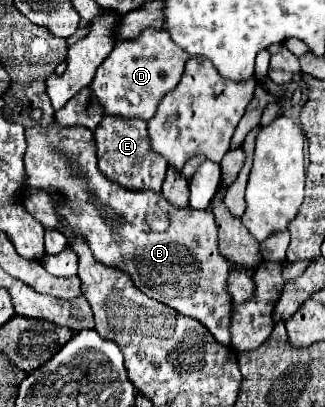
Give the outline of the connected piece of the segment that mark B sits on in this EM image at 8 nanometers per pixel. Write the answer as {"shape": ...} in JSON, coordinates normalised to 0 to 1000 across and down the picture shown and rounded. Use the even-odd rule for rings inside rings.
{"shape":[[[169,295],[138,314],[77,314],[83,339],[83,373],[77,373],[77,428],[83,428],[83,462],[95,467],[145,467],[163,482],[188,482],[175,501],[175,531],[188,536],[188,550],[175,565],[200,575],[212,604],[225,590],[255,585],[274,600],[274,614],[286,629],[323,649],[366,663],[385,663],[440,722],[458,732],[502,742],[545,762],[551,771],[588,776],[612,786],[662,830],[674,845],[711,855],[711,821],[705,821],[705,791],[711,791],[711,737],[698,732],[698,668],[711,658],[711,644],[680,629],[668,609],[668,555],[649,516],[588,516],[588,511],[538,511],[526,506],[502,477],[477,477],[465,467],[391,467],[366,452],[329,442],[311,418],[298,413],[298,364],[292,364],[292,334],[274,314],[255,310],[182,310]],[[465,506],[489,506],[526,531],[526,555],[514,570],[471,570],[446,550],[446,526]]]}

